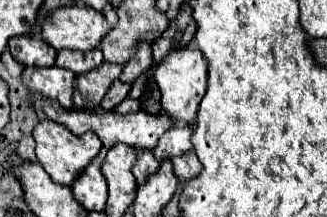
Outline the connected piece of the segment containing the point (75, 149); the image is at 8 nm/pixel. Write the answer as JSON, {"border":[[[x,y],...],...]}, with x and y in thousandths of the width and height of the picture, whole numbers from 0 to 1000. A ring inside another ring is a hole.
{"border":[[[125,548],[113,567],[113,585],[101,594],[101,641],[113,659],[113,677],[107,677],[113,742],[150,797],[150,816],[187,853],[217,853],[223,825],[242,806],[242,788],[254,788],[254,770],[272,760],[272,742],[291,733],[315,677],[303,631],[284,604],[266,604],[260,622],[223,622],[205,585],[193,585],[187,567],[168,567],[156,548]]]}

